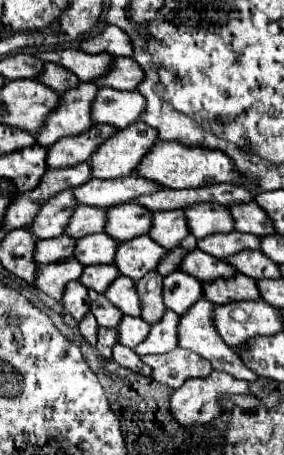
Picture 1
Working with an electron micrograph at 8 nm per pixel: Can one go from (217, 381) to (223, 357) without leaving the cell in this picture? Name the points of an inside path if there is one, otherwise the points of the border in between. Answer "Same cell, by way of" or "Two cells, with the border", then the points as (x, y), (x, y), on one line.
Two cells, with the border (213, 370), (227, 372), (228, 374), (234, 376), (234, 378), (239, 378), (240, 380), (245, 380), (251, 383)

